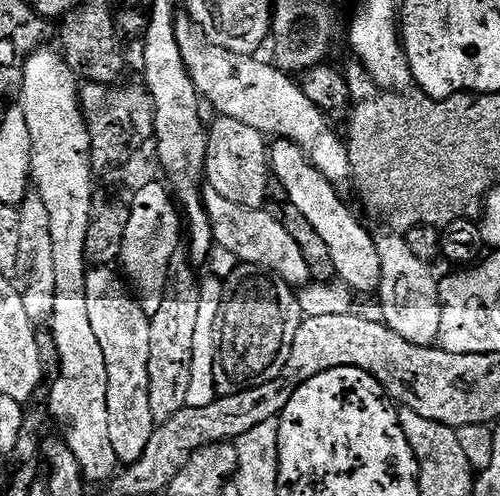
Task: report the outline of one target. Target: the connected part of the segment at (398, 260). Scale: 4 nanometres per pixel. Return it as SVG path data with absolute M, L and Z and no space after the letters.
M383 234L375 241L377 254L381 260L381 282L377 299L383 307L382 323L386 324L405 342L431 346L438 341L441 330L441 310L439 303L439 280L434 276L432 265L426 264L412 253L406 239L399 234Z

